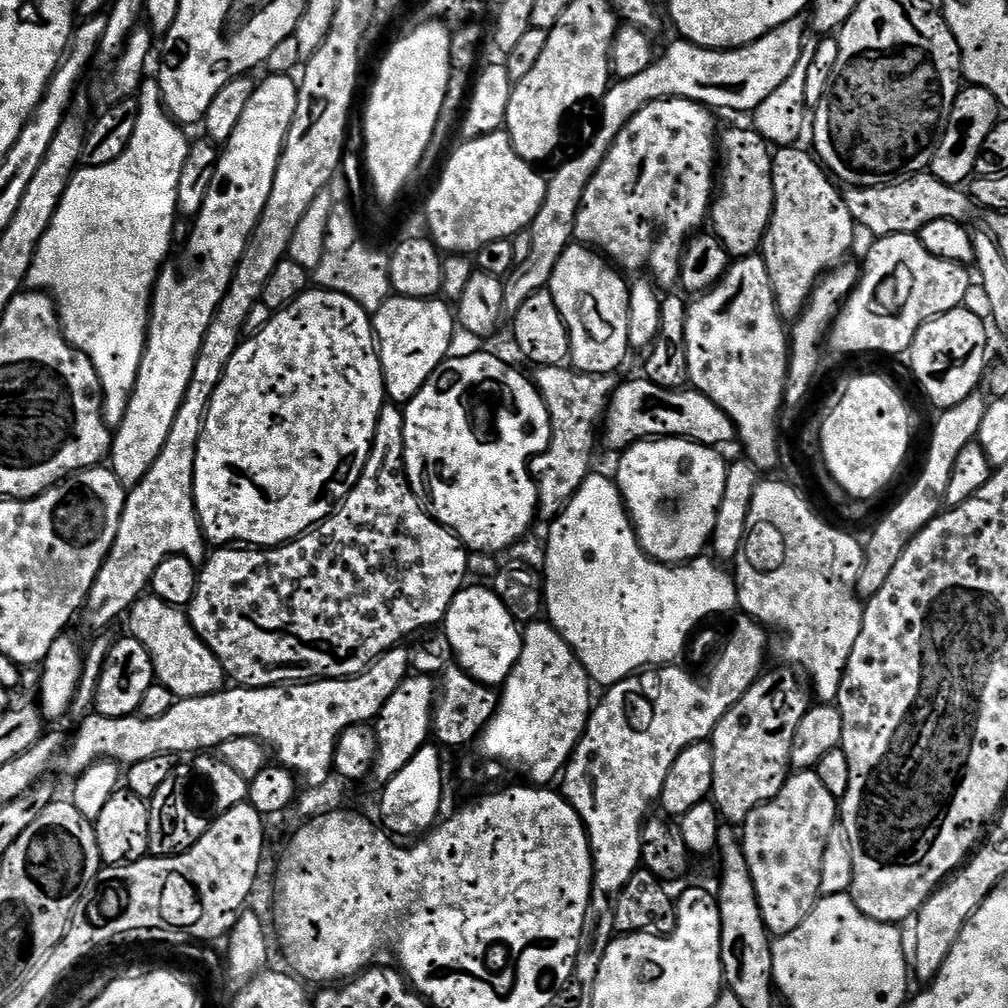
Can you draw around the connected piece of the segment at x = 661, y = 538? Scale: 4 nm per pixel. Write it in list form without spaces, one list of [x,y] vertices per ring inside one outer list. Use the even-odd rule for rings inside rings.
[[[666,436],[663,438],[653,438],[650,440],[639,440],[636,444],[623,449],[619,453],[620,465],[614,471],[614,479],[618,490],[622,494],[624,504],[628,508],[628,517],[632,520],[632,526],[636,529],[636,537],[642,546],[642,550],[652,560],[657,560],[659,564],[686,564],[690,560],[695,560],[701,555],[703,548],[709,547],[712,535],[714,534],[714,522],[718,518],[718,506],[722,503],[722,490],[726,490],[726,474],[728,464],[719,456],[715,447],[707,444],[699,444],[687,438],[679,436]]]

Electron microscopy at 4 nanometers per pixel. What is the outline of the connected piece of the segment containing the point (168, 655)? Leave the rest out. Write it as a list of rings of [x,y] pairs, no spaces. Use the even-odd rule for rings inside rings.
[[[145,594],[128,609],[127,620],[127,631],[138,642],[142,642],[142,646],[146,646],[150,654],[156,680],[166,686],[166,690],[170,690],[176,700],[202,698],[225,687],[224,668],[214,653],[204,645],[202,638],[188,621],[184,608],[175,608],[172,604],[159,600],[157,596]]]

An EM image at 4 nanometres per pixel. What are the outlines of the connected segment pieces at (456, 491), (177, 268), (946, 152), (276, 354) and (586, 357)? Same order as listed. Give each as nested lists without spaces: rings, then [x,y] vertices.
[[[472,352],[469,356],[456,356],[444,360],[434,374],[414,394],[414,398],[403,405],[404,410],[404,475],[414,494],[427,508],[428,512],[442,526],[446,526],[459,538],[464,547],[476,552],[500,552],[511,544],[516,544],[528,532],[528,527],[538,520],[536,503],[536,481],[530,471],[530,461],[539,452],[544,452],[550,442],[550,414],[546,410],[546,402],[542,402],[540,392],[535,383],[528,380],[516,368],[511,368],[504,360],[491,356],[488,352]]]
[[[271,74],[265,75],[265,80],[262,79],[257,83],[256,89],[254,90],[254,98],[250,98],[250,103],[246,105],[246,110],[242,110],[242,118],[238,118],[238,126],[234,130],[234,134],[230,134],[230,138],[228,139],[228,143],[223,145],[222,151],[220,152],[220,161],[216,163],[216,169],[214,170],[214,182],[210,182],[210,190],[206,194],[206,202],[202,202],[202,210],[197,216],[194,217],[194,223],[196,224],[192,228],[192,233],[188,236],[188,241],[184,244],[184,249],[180,252],[180,257],[175,260],[175,258],[169,259],[167,263],[165,263],[164,267],[161,268],[159,277],[156,281],[156,287],[152,290],[152,302],[150,305],[150,315],[148,317],[148,341],[146,342],[146,346],[144,347],[144,353],[142,354],[142,362],[140,363],[140,369],[138,370],[138,376],[136,378],[136,385],[134,386],[134,394],[130,398],[130,406],[126,406],[126,416],[122,418],[122,422],[120,423],[119,428],[115,429],[113,438],[112,438],[112,451],[110,453],[110,467],[112,469],[112,473],[114,473],[117,478],[120,480],[120,483],[125,486],[131,486],[137,484],[141,478],[150,470],[150,466],[154,466],[154,458],[158,458],[158,454],[162,450],[162,446],[166,446],[166,434],[170,434],[170,426],[174,426],[174,414],[178,414],[178,406],[182,404],[182,398],[186,394],[186,386],[190,384],[190,374],[194,374],[194,362],[198,358],[198,350],[202,346],[202,338],[206,338],[206,330],[210,326],[210,318],[214,318],[214,314],[216,313],[216,308],[220,305],[220,300],[224,296],[224,292],[230,286],[230,282],[232,281],[232,275],[234,274],[234,270],[236,269],[236,264],[242,258],[242,254],[246,250],[246,246],[248,245],[248,239],[252,237],[252,231],[256,228],[256,223],[258,222],[258,218],[262,214],[262,210],[266,206],[266,198],[270,198],[270,186],[274,186],[274,170],[278,170],[278,162],[280,161],[280,155],[282,154],[282,150],[284,149],[284,139],[286,138],[286,134],[290,130],[290,122],[294,122],[294,110],[298,106],[298,84],[295,79],[291,75],[287,76],[273,76]]]
[[[975,86],[961,87],[950,110],[950,118],[942,134],[942,142],[938,150],[934,150],[934,158],[930,165],[932,176],[947,184],[967,185],[973,179],[978,154],[982,154],[982,145],[985,144],[986,138],[990,138],[990,130],[994,130],[994,126],[1001,119],[1000,103],[996,101],[994,94],[990,94],[990,90]]]
[[[316,286],[303,292],[293,304],[279,309],[268,319],[266,326],[262,326],[262,330],[251,333],[237,346],[234,358],[226,362],[226,370],[218,382],[218,390],[214,390],[210,398],[194,458],[194,502],[205,541],[212,546],[237,544],[254,548],[279,548],[289,540],[304,535],[308,529],[316,527],[332,515],[336,505],[350,494],[366,466],[378,414],[384,403],[384,375],[380,365],[380,350],[376,347],[374,320],[362,305],[344,293]]]
[[[579,242],[569,244],[562,258],[558,258],[558,266],[554,266],[547,291],[552,293],[568,327],[572,347],[570,364],[578,372],[615,373],[616,367],[630,355],[630,284],[623,278],[625,279],[601,253]]]

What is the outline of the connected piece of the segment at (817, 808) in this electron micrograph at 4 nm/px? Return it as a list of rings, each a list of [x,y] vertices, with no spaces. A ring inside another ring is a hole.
[[[796,770],[788,777],[788,781],[778,790],[778,794],[772,800],[767,800],[762,806],[758,806],[745,818],[742,825],[742,847],[746,854],[746,866],[750,866],[750,878],[754,882],[754,894],[758,898],[758,910],[760,911],[762,922],[773,937],[790,934],[797,926],[802,926],[802,921],[806,914],[810,914],[815,908],[816,901],[821,898],[820,887],[822,886],[822,850],[826,850],[826,838],[830,838],[830,830],[838,824],[838,801],[826,790],[826,785],[818,779],[815,770]]]

